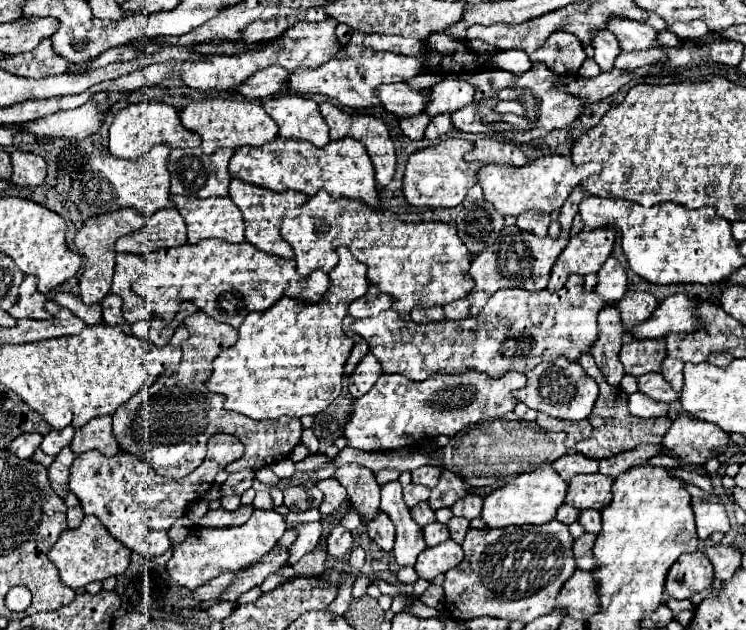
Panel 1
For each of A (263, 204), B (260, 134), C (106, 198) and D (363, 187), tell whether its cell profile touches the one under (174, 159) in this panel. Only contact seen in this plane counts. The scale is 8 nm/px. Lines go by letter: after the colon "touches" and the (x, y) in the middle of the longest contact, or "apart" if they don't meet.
A: touches (228, 186)
B: touches (216, 149)
C: touches (169, 173)
D: touches (228, 164)

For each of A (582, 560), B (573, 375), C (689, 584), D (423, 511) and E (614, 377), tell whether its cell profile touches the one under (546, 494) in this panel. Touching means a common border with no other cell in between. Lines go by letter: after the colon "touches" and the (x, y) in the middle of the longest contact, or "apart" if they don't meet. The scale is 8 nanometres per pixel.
A: apart
B: apart
C: apart
D: apart
E: apart

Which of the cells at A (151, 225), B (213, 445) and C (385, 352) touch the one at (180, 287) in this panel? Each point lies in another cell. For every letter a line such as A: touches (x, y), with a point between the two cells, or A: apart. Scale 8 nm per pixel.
A: touches (171, 246)
B: apart
C: apart

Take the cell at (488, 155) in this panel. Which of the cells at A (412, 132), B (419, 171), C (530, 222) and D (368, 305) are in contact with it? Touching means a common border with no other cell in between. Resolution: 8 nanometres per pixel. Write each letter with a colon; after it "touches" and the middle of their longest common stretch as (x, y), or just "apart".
A: apart
B: touches (473, 160)
C: apart
D: apart

